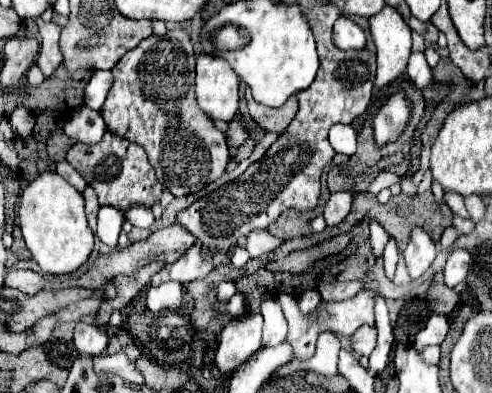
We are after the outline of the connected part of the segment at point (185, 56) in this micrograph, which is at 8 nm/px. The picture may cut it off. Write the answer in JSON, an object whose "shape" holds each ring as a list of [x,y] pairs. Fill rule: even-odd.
{"shape":[[[171,31],[171,35],[151,35],[143,39],[135,49],[129,49],[127,55],[111,69],[113,87],[101,107],[101,117],[109,131],[119,137],[139,143],[149,157],[157,173],[157,181],[169,189],[175,197],[191,195],[207,187],[207,183],[219,179],[225,173],[229,161],[229,149],[225,135],[213,125],[213,121],[199,111],[195,103],[195,51],[189,35],[185,31]]]}

